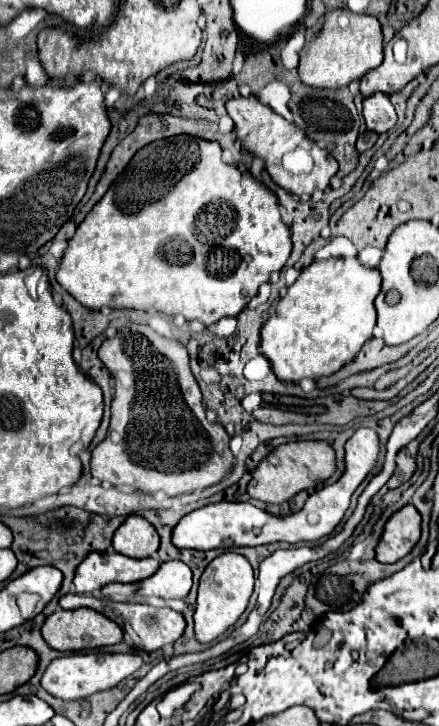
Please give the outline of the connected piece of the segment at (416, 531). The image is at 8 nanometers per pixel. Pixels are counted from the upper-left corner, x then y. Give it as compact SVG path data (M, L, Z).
M412 504L392 514L376 546L376 560L392 564L404 558L420 540L420 522L420 514Z

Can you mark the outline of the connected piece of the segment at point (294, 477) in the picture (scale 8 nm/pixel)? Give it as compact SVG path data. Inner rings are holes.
M322 440L288 442L274 448L270 456L276 456L278 462L272 464L270 458L264 458L254 470L252 480L248 482L248 494L266 504L284 504L292 496L296 496L300 490L314 488L316 484L328 480L336 470L336 452L328 442L322 442Z

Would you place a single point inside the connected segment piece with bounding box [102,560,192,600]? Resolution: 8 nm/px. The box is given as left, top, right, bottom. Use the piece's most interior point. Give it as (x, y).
(174, 579)

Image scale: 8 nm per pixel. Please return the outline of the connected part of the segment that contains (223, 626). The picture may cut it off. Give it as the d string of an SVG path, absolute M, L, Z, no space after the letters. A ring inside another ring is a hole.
M224 552L218 558L214 558L206 566L206 570L200 578L200 586L198 586L198 602L196 602L196 610L194 610L196 640L202 644L210 644L218 636L222 636L232 624L236 624L236 620L248 606L252 588L254 588L254 570L242 554Z

